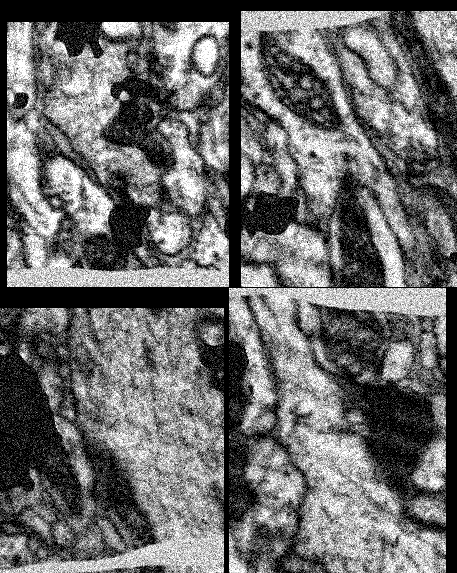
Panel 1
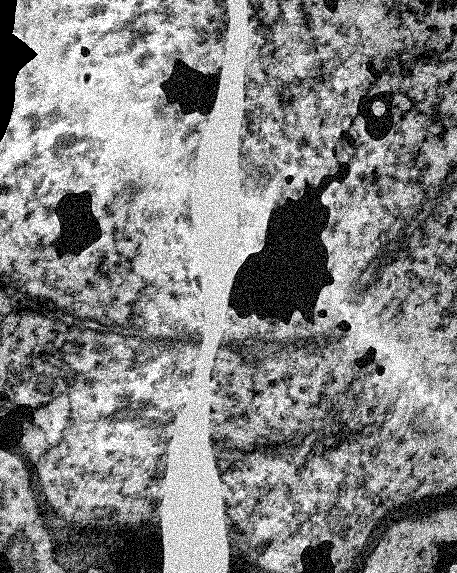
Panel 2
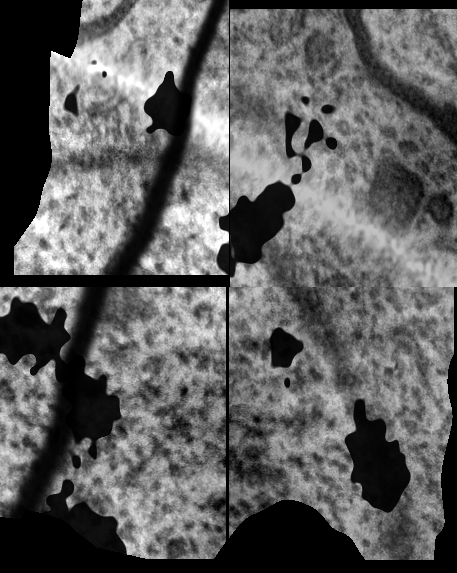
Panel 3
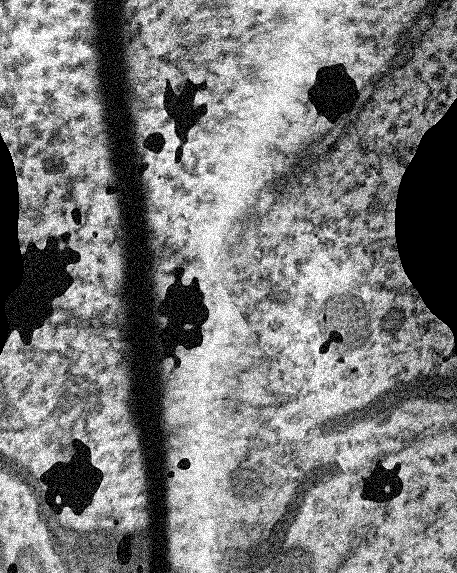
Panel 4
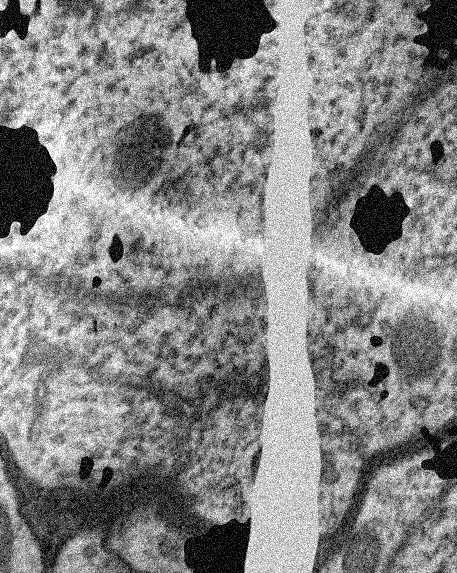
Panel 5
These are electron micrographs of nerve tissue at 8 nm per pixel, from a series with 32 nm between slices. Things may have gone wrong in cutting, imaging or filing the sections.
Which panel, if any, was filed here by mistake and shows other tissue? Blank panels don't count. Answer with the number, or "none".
1

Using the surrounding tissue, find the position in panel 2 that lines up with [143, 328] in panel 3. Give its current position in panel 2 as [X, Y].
[264, 156]

